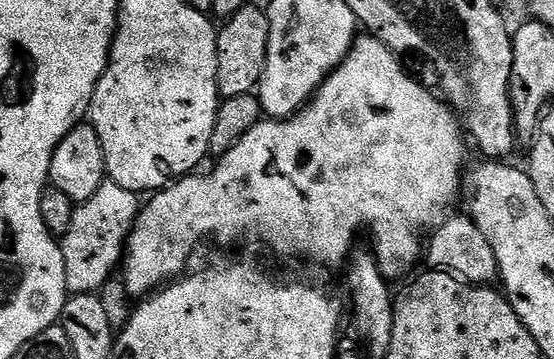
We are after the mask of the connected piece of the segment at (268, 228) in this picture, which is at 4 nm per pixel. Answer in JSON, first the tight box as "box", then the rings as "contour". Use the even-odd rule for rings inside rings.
{"box":[120,35,467,299],"contour":[[[373,35],[359,36],[350,46],[346,58],[334,68],[333,73],[326,78],[313,98],[307,101],[293,117],[258,121],[256,127],[252,127],[252,131],[248,131],[248,135],[244,135],[244,139],[240,139],[240,143],[236,143],[226,154],[217,158],[216,164],[218,166],[211,173],[195,171],[188,177],[181,177],[173,185],[167,185],[166,188],[157,190],[147,200],[151,201],[147,205],[145,202],[139,208],[138,218],[134,221],[134,228],[130,230],[130,238],[126,241],[126,252],[124,264],[120,269],[120,277],[122,273],[123,279],[126,280],[127,291],[132,296],[138,297],[137,299],[142,299],[163,288],[167,283],[181,278],[187,272],[186,264],[189,263],[190,256],[205,241],[210,240],[219,241],[222,245],[234,245],[237,241],[244,240],[245,237],[255,237],[256,240],[263,241],[272,252],[279,253],[282,257],[303,257],[304,260],[315,261],[318,265],[345,266],[355,248],[356,242],[354,240],[357,239],[361,229],[370,229],[371,235],[374,236],[372,252],[378,261],[378,268],[382,270],[383,277],[393,279],[393,277],[407,276],[406,278],[409,278],[415,272],[414,264],[417,263],[418,256],[421,253],[423,256],[424,234],[433,230],[443,220],[444,214],[447,212],[445,209],[458,197],[458,188],[461,185],[463,188],[464,170],[467,168],[467,138],[464,136],[463,126],[454,110],[445,101],[435,96],[433,92],[430,94],[420,82],[413,81],[406,74],[405,67],[398,61],[401,61],[399,54],[387,47],[377,37]]]}

